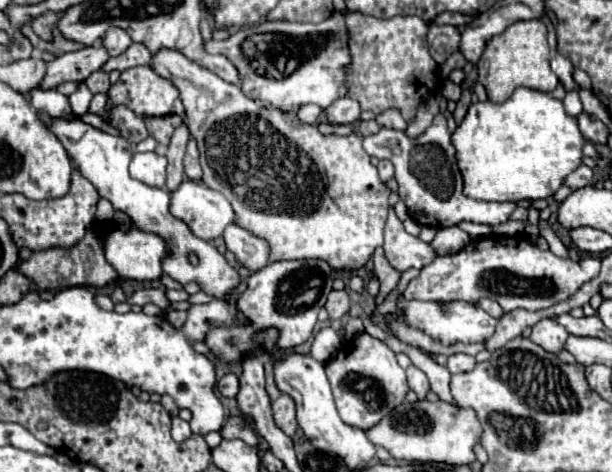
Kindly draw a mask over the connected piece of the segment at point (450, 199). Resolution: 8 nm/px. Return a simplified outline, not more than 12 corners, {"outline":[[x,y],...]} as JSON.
{"outline":[[444,115],[410,139],[380,129],[370,157],[394,163],[418,225],[506,223],[516,203],[462,193]]}

